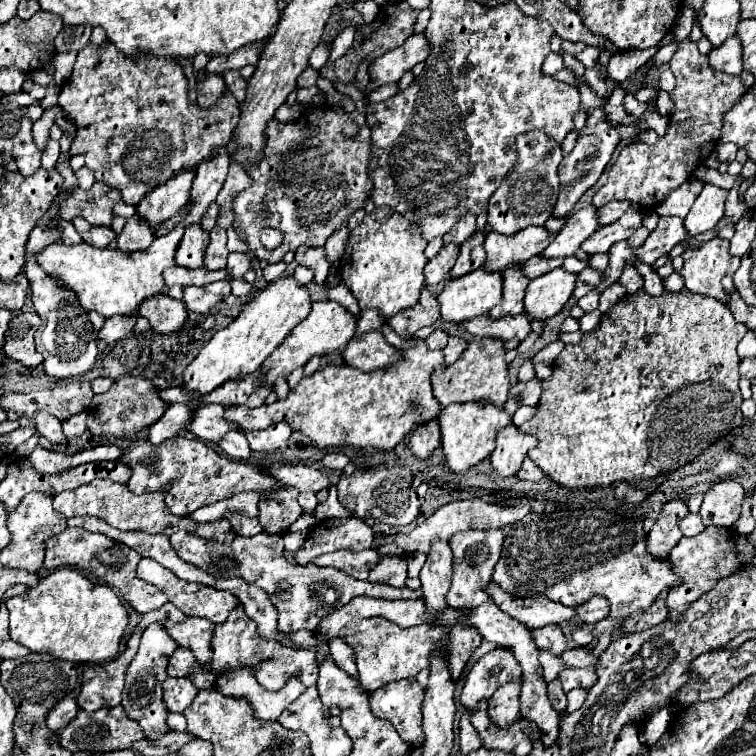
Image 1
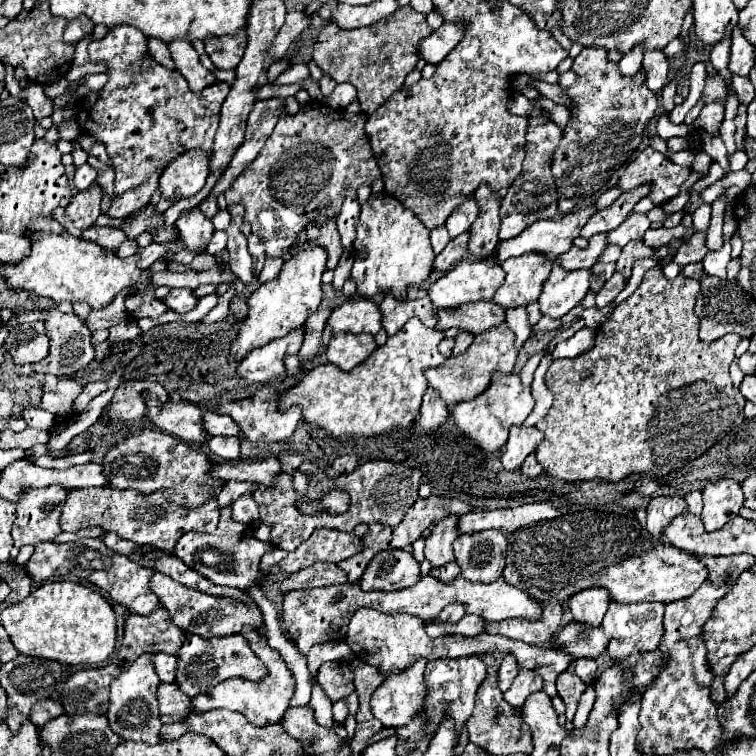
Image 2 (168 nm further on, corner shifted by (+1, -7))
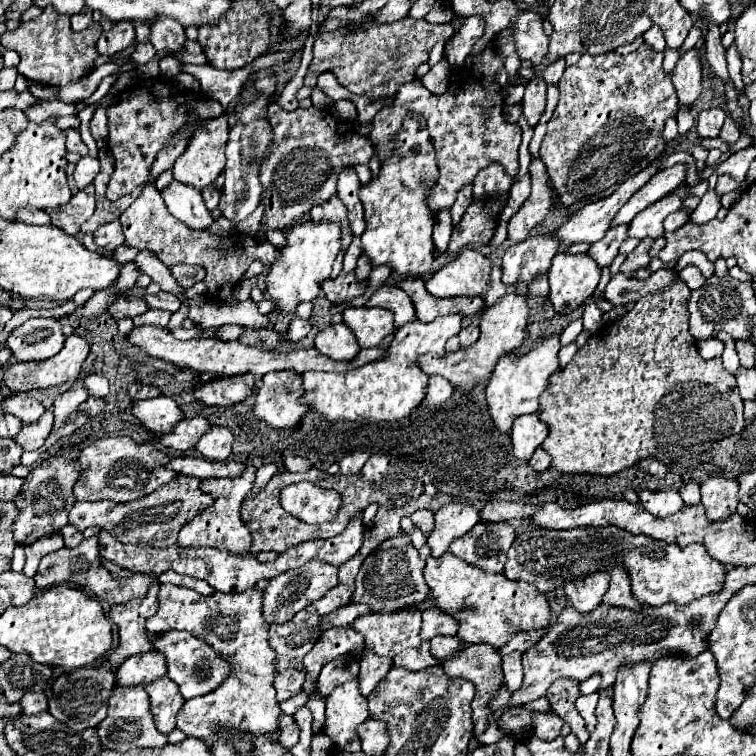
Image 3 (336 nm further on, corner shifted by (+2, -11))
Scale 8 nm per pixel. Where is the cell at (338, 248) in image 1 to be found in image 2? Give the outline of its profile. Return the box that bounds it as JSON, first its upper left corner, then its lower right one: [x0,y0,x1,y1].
[337,191,359,249]

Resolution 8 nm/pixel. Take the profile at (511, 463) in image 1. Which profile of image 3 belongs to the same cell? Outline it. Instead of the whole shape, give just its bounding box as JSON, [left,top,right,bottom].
[510,415,548,459]

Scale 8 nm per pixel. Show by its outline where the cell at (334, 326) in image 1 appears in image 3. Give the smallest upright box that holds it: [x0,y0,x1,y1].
[344,307,396,347]

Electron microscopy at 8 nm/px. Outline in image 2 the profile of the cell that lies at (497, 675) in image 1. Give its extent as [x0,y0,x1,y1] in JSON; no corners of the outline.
[497,655,519,687]

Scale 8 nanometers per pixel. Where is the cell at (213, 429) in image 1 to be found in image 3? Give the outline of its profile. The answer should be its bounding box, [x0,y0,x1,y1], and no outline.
[132,397,184,433]

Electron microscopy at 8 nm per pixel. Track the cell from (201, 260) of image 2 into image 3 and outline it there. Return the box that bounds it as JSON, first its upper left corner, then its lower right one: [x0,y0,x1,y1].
[170,263,206,289]

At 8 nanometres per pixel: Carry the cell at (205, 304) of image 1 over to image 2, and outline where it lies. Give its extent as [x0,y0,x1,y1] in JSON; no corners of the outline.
[163,289,199,313]

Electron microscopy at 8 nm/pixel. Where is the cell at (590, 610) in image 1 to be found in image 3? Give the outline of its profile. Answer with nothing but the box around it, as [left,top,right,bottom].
[564,571,610,613]

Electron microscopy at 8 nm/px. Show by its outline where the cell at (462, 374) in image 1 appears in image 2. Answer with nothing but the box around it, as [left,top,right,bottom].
[425,323,517,407]

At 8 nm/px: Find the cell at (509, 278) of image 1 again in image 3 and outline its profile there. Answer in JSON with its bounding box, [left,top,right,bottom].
[502,233,560,285]

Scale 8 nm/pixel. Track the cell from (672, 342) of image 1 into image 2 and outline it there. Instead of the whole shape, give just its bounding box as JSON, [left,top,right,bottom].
[535,267,745,497]

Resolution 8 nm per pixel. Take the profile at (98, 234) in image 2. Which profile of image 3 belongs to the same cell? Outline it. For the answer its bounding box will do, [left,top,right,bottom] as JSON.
[94,221,124,249]

